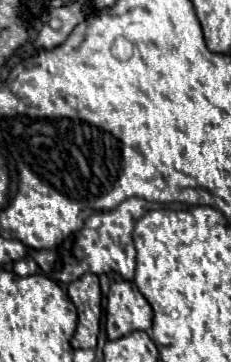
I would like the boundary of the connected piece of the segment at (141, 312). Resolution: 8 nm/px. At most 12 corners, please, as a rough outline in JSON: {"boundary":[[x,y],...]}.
{"boundary":[[113,282],[109,340],[151,328],[153,310],[133,282]]}

